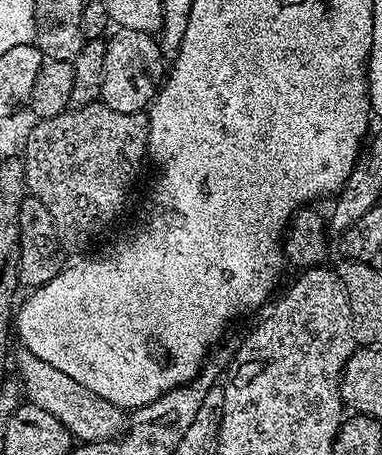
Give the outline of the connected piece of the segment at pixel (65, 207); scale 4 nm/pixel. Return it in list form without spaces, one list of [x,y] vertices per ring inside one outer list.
[[[96,102],[84,108],[71,108],[48,120],[40,120],[24,145],[21,161],[26,191],[41,201],[53,218],[55,238],[64,249],[82,253],[94,236],[99,236],[119,216],[127,204],[127,195],[148,159],[147,143],[151,121],[146,111],[121,114],[108,104]]]

